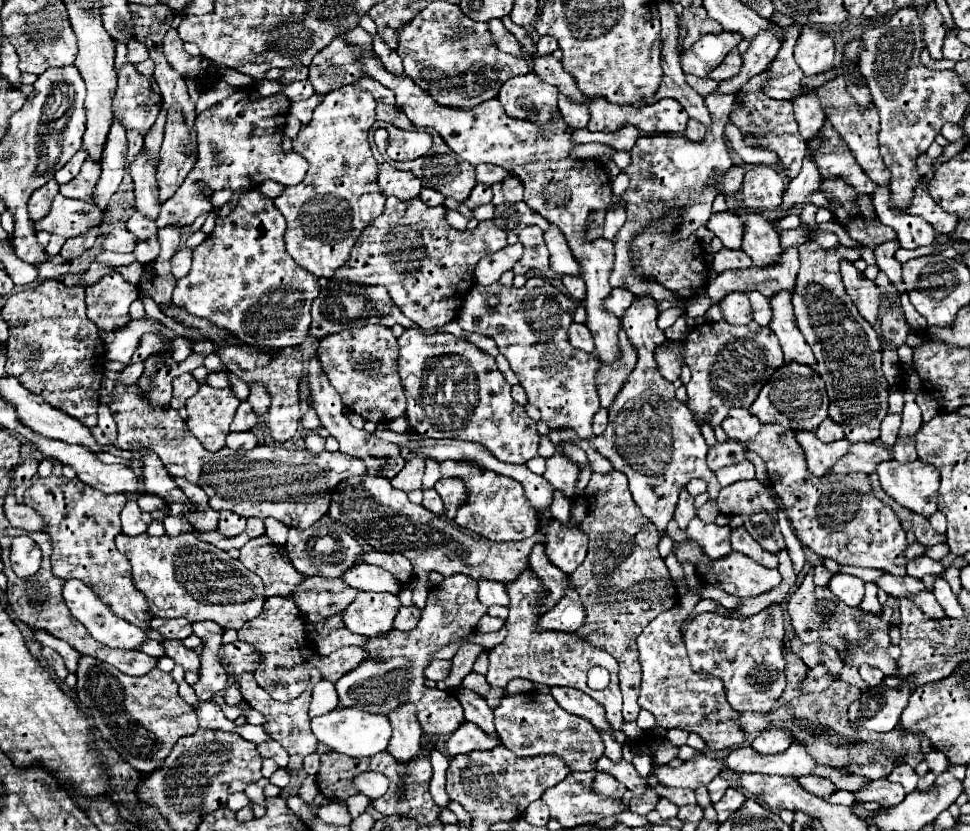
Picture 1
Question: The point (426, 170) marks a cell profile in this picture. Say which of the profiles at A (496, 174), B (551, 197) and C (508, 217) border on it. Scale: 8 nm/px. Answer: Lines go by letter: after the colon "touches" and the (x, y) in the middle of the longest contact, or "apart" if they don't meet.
A: touches (474, 175)
B: touches (463, 159)
C: apart

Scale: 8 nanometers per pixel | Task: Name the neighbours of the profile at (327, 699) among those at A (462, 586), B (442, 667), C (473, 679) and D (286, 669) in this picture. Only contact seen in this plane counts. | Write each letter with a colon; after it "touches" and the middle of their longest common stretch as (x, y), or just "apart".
A: touches (336, 693)
B: apart
C: apart
D: touches (327, 680)

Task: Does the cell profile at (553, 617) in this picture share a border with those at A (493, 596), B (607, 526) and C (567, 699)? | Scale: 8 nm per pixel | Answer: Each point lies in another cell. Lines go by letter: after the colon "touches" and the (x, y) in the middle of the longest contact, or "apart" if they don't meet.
A: apart
B: touches (581, 604)
C: apart

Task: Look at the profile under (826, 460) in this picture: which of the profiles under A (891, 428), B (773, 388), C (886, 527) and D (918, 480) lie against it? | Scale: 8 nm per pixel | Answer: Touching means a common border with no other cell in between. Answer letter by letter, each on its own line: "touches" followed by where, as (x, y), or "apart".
A: apart
B: touches (805, 431)
C: touches (805, 456)
D: apart

